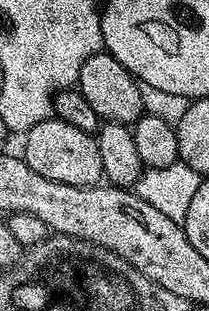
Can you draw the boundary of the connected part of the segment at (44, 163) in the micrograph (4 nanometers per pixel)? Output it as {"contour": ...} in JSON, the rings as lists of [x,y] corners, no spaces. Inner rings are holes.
{"contour":[[[53,115],[38,123],[38,127],[30,127],[30,131],[23,134],[22,141],[23,159],[38,171],[38,175],[46,175],[46,179],[54,179],[54,183],[70,183],[70,187],[101,184],[104,176],[102,155],[98,155],[98,143],[93,134],[78,131],[78,127],[70,127],[70,123]]]}

